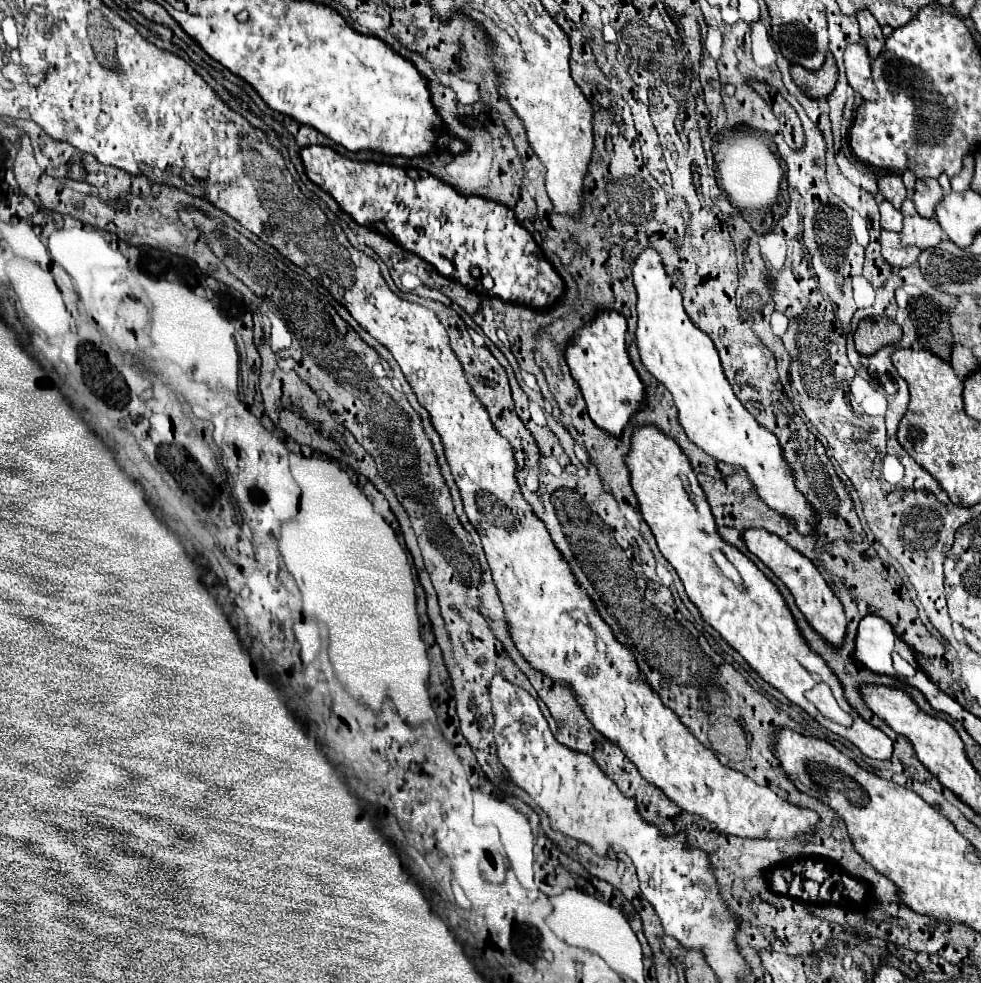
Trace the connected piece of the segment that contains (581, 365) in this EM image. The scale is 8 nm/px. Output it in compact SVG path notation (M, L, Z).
M603 310L591 324L577 330L573 342L565 350L571 376L575 378L575 382L583 392L591 420L595 422L597 428L615 438L623 434L633 414L645 408L647 402L645 384L629 360L625 332L627 332L625 318L617 312Z

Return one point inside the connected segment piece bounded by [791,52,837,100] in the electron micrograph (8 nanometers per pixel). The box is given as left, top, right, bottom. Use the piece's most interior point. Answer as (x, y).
(818, 84)

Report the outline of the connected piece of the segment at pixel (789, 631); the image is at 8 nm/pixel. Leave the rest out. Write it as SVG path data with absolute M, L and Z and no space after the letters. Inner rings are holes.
M655 426L637 428L631 438L627 466L631 468L631 486L637 494L641 514L649 524L663 558L677 570L689 600L699 608L703 620L711 624L765 682L777 688L787 700L803 708L821 726L847 738L869 758L891 758L891 740L879 728L865 722L851 708L835 672L817 652L809 648L779 588L743 552L739 552L735 546L727 544L719 536L707 498L695 478L689 460L685 458L677 442L661 434ZM711 552L721 552L739 570L743 586L737 586L715 564ZM821 682L825 682L833 690L833 696L839 702L839 706L853 716L853 724L849 728L827 722L817 710L817 706L805 698L805 692Z

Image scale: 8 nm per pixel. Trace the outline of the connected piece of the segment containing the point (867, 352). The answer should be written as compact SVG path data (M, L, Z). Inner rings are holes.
M885 316L861 320L855 332L855 348L861 356L871 356L879 348L897 344L899 340L901 340L901 326Z

